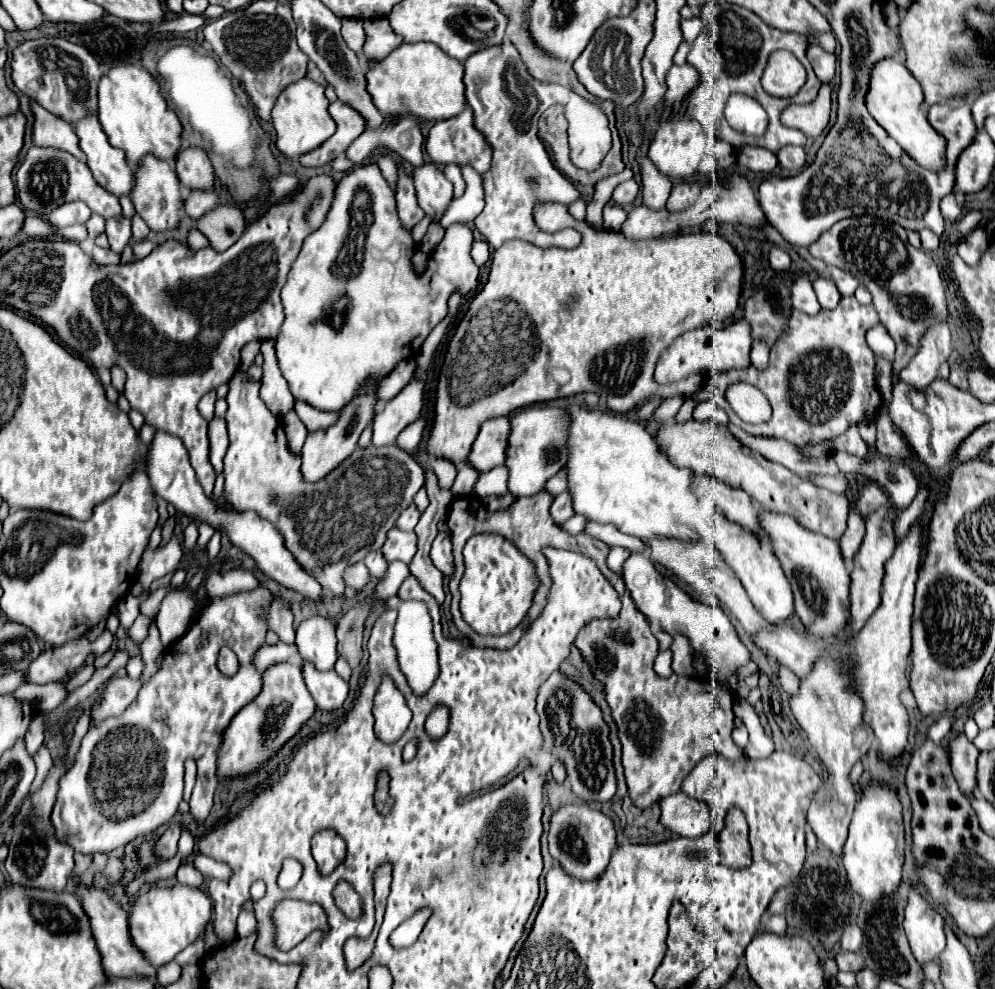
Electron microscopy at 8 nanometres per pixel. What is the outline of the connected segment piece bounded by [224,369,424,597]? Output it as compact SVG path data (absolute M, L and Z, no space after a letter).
M236 371L230 381L230 391L226 395L228 411L226 411L226 425L230 433L230 447L224 457L224 503L238 513L256 511L258 517L264 517L284 537L284 545L296 557L312 577L322 585L322 589L332 597L342 597L344 581L342 573L348 565L362 561L370 551L378 551L386 539L386 533L400 513L412 505L414 495L424 485L424 471L422 467L410 457L408 451L400 449L398 445L382 447L382 453L370 445L366 449L356 449L344 463L328 473L328 477L310 483L304 481L300 473L300 453L294 453L288 445L286 431L282 427L280 417L268 413L264 401L260 401L260 381L246 375L246 371Z

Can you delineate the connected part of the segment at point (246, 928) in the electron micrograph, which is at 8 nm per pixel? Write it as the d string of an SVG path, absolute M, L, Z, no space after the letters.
M242 909L240 915L238 915L238 921L236 921L236 933L238 937L248 937L256 927L256 919L254 919L254 913L250 909Z

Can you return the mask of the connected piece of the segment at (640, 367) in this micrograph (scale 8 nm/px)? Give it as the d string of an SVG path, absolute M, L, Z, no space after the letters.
M562 203L540 205L534 217L542 217L540 229L548 233L566 227L578 229L582 233L582 243L572 251L558 247L542 249L524 241L508 241L496 249L488 283L474 297L458 323L440 369L436 419L428 441L428 453L436 457L446 457L454 463L464 461L484 419L508 415L530 403L594 391L606 399L610 411L628 413L654 395L662 399L676 395L694 397L706 379L704 371L660 385L654 381L654 367L676 337L708 323L724 323L732 319L738 309L744 263L726 239L702 231L696 235L688 233L632 241L620 231L596 229L588 225L588 221L578 221Z

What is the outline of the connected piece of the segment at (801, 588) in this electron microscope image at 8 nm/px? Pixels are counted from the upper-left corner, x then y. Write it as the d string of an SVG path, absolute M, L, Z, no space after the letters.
M760 507L758 513L760 529L764 529L764 535L770 541L772 551L778 557L792 587L796 615L808 629L812 629L814 635L834 637L844 629L850 617L848 613L850 577L844 567L838 541L804 529L800 523L792 521L792 517L784 517L780 513L764 513L764 509Z

